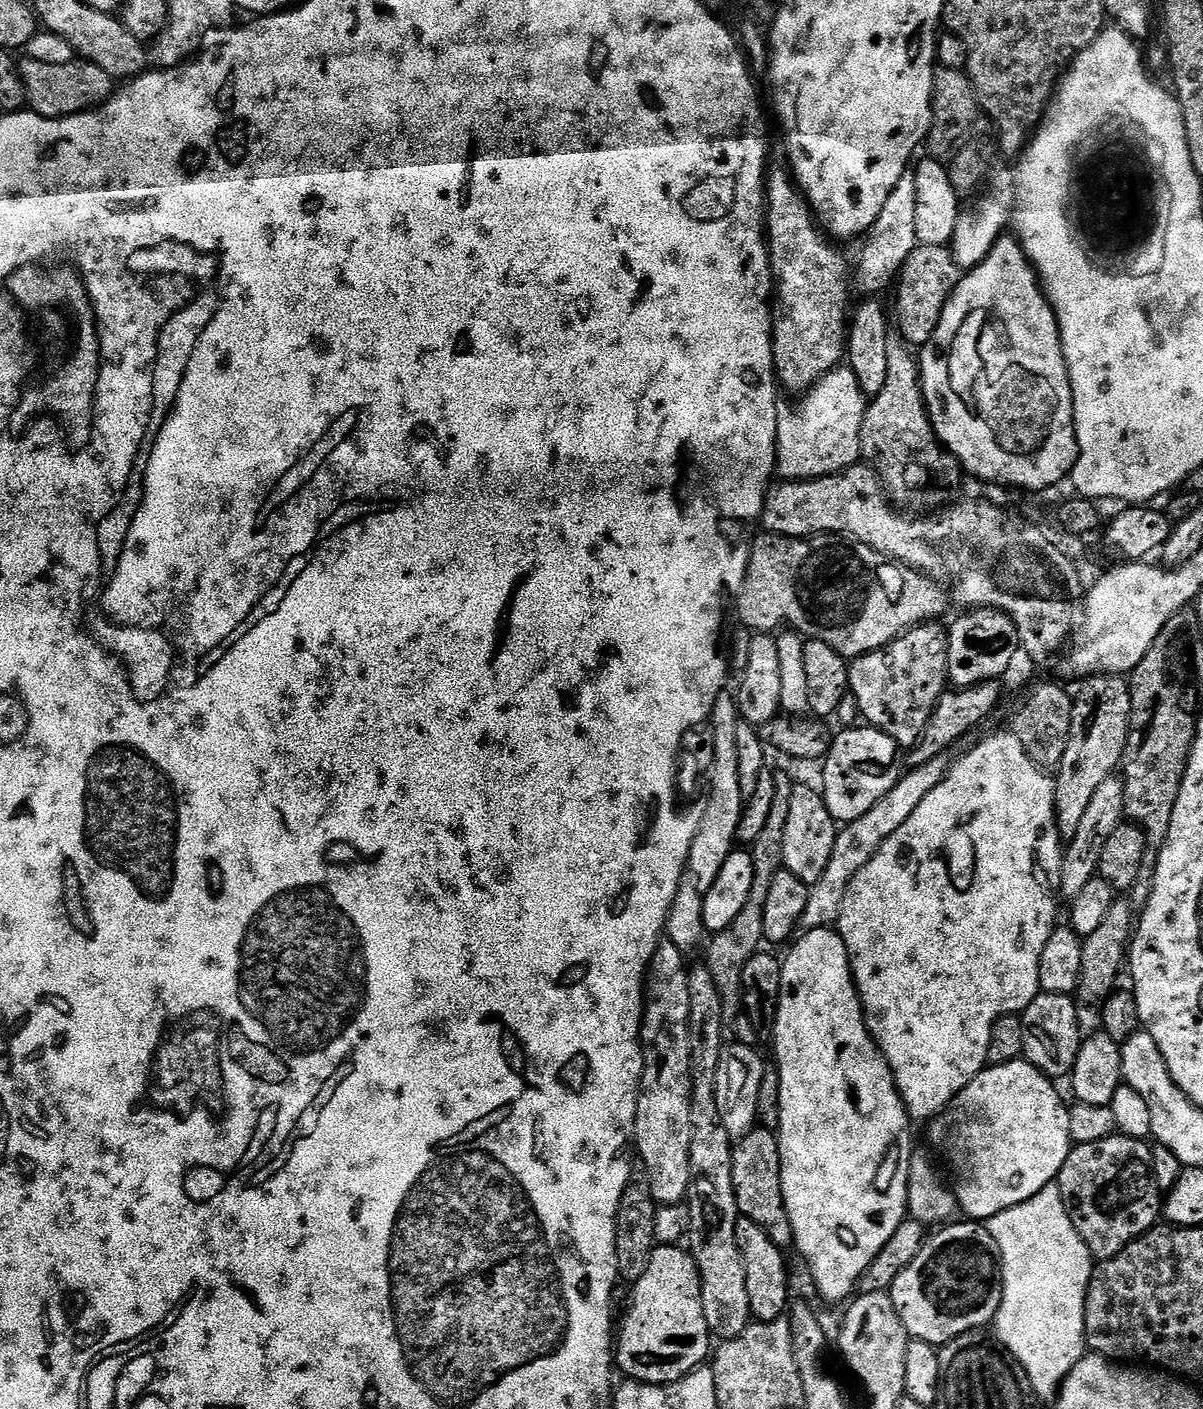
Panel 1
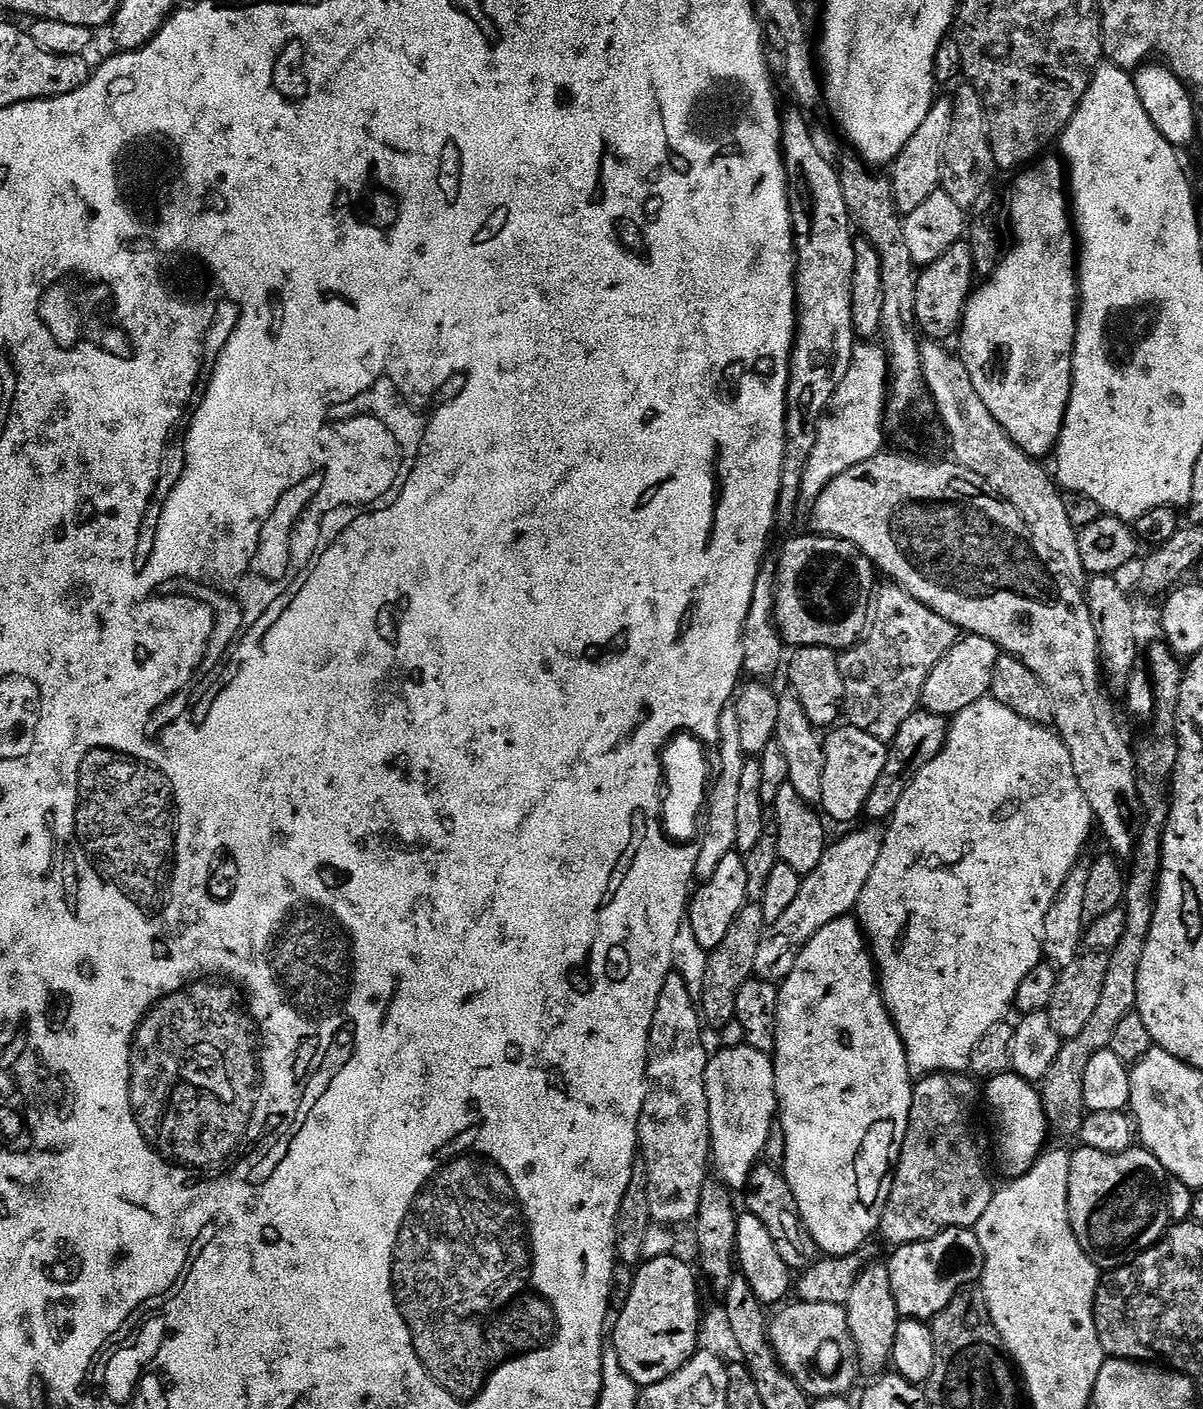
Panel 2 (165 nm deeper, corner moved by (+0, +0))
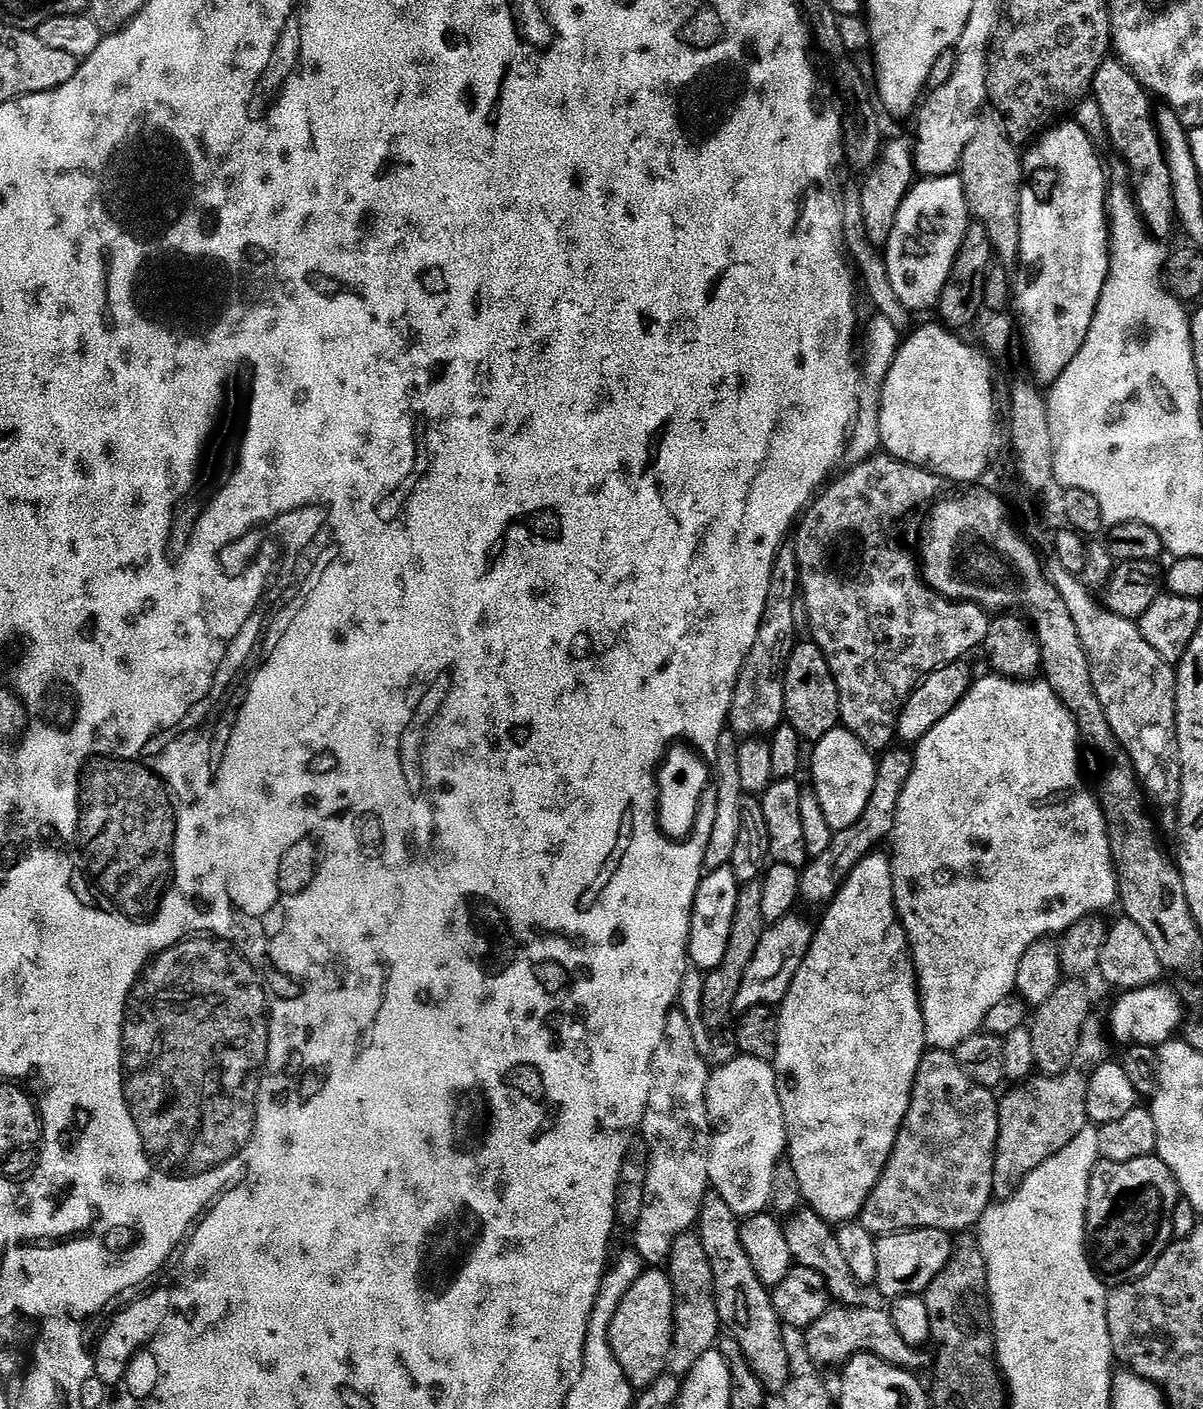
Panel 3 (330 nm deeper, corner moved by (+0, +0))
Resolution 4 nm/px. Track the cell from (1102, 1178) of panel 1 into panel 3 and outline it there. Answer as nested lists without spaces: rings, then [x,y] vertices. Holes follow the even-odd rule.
[[[1155,1154],[1121,1164],[1096,1165],[1088,1183],[1084,1238],[1088,1255],[1105,1281],[1129,1284],[1152,1269],[1174,1239],[1172,1215],[1181,1196],[1175,1176]]]

